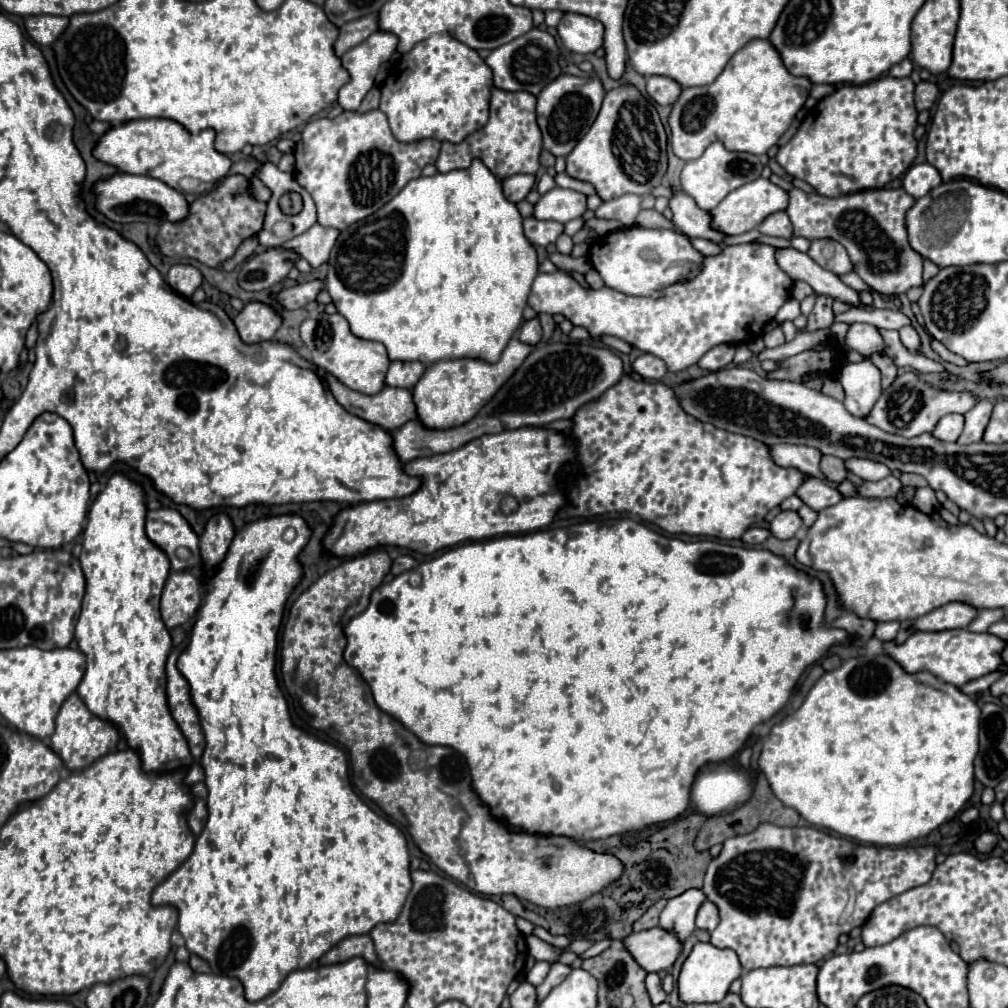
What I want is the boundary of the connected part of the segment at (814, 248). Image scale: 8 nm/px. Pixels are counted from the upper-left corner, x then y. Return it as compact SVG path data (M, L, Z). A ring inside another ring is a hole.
M820 238L812 240L808 256L818 262L822 268L834 272L834 274L846 274L852 272L852 262L846 254L846 248L830 238Z

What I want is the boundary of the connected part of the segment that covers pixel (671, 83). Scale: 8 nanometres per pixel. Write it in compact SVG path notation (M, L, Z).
M650 76L646 90L648 90L652 100L666 106L666 104L674 104L678 100L682 86L668 76Z

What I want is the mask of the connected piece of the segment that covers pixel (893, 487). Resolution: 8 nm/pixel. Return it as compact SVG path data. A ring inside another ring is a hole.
M886 476L884 480L878 482L862 482L856 486L856 494L862 498L894 498L902 488L902 482L896 476Z

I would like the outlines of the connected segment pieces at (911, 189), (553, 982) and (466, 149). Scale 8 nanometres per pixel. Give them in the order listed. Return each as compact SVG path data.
M924 162L924 164L910 166L908 172L906 172L906 176L904 176L904 180L902 180L902 184L904 184L904 190L910 196L922 198L932 188L936 188L938 184L942 184L942 178L940 178L940 172L932 164Z
M552 964L552 968L550 968L550 974L546 976L546 980L540 984L540 986L536 986L536 994L538 994L538 1004L548 996L548 992L554 988L554 986L558 986L566 976L570 974L570 966L564 966L564 964Z
M494 88L490 98L488 124L470 134L460 144L442 142L436 168L440 172L468 168L474 158L480 158L494 176L504 180L514 174L536 174L540 168L540 152L542 152L542 132L536 124L536 96L528 92L506 92Z

